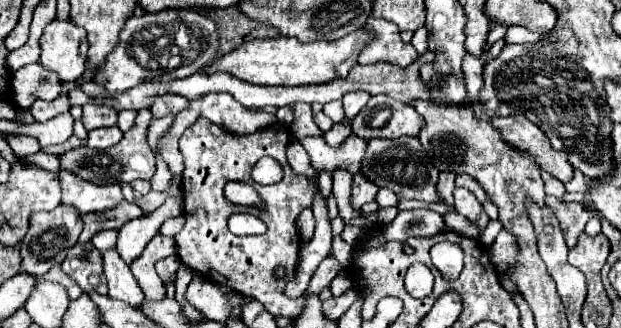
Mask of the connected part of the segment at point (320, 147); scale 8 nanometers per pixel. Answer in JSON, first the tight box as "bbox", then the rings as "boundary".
{"bbox":[299,134,365,174],"boundary":[[[351,134],[339,148],[331,148],[323,142],[323,138],[301,138],[299,140],[303,148],[307,150],[311,158],[311,166],[317,172],[335,172],[335,170],[347,170],[355,174],[355,168],[359,168],[361,158],[365,154],[365,140]]]}

